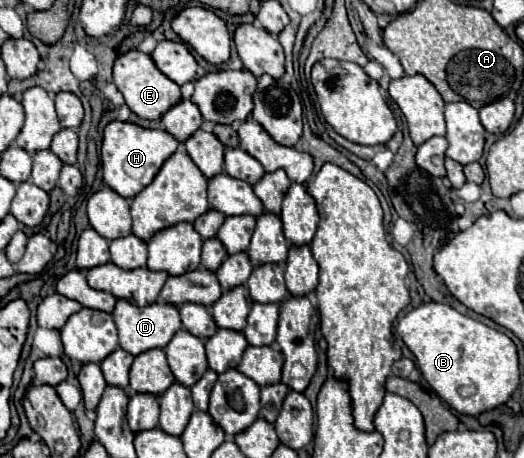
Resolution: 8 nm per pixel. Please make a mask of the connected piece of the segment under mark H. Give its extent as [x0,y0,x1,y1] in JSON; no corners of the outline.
[101,121,179,199]

